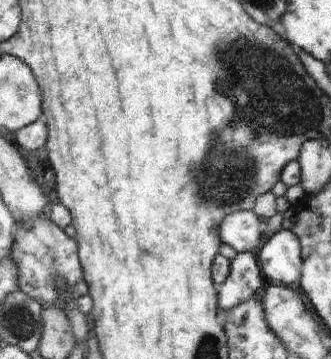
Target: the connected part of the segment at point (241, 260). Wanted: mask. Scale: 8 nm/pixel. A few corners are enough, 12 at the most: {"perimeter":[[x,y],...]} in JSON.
{"perimeter":[[238,253],[217,291],[220,313],[265,286],[256,254]]}

